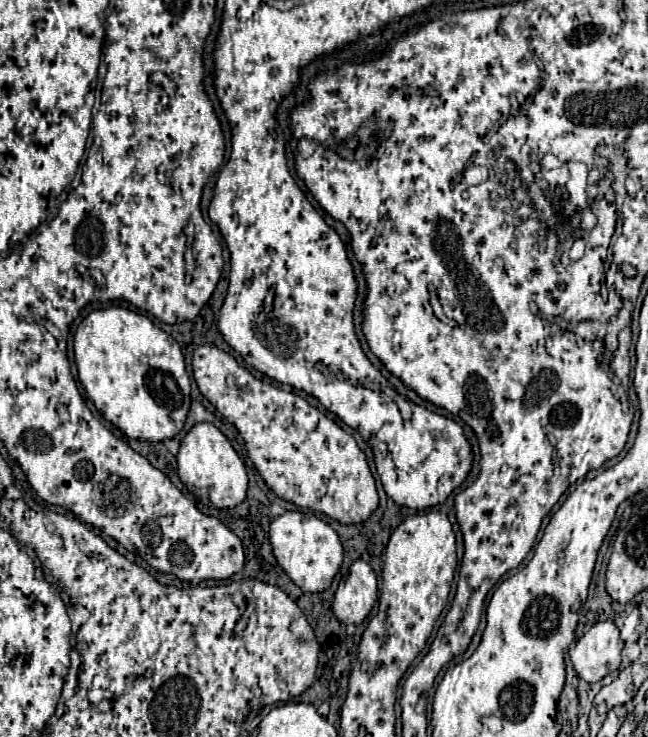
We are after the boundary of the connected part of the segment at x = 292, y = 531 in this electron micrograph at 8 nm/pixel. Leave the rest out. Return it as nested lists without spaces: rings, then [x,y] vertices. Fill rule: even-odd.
[[[285,511],[271,523],[269,539],[277,563],[301,591],[319,593],[331,587],[343,563],[343,545],[337,533],[325,521],[303,511]]]

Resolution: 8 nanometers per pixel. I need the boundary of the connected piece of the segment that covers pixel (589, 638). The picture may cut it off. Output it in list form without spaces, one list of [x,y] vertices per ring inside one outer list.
[[[613,621],[595,623],[569,651],[569,659],[577,675],[595,683],[601,681],[611,671],[617,671],[621,665],[621,649],[623,641],[619,637],[619,629]]]

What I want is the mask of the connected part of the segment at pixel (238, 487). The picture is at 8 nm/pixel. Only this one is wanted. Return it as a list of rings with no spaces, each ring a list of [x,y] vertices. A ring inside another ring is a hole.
[[[211,423],[195,425],[183,439],[177,453],[177,473],[181,483],[203,503],[215,509],[233,509],[247,495],[247,471],[229,439]]]

